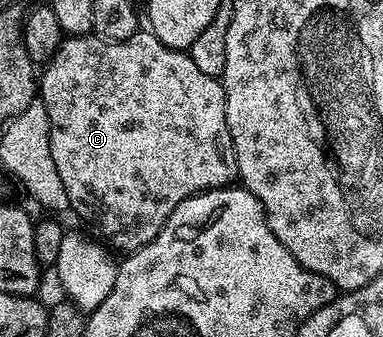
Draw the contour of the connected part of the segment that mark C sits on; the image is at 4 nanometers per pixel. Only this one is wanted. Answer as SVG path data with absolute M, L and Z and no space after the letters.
M138 32L122 42L107 42L96 36L69 36L42 70L45 71L39 74L39 101L47 108L51 160L55 160L59 180L63 180L63 188L67 188L69 210L77 213L83 221L90 222L110 242L105 241L114 251L132 252L143 248L155 240L155 236L159 236L171 212L175 212L183 200L204 194L206 190L232 187L238 181L237 157L225 115L225 89L218 79L207 76L207 72L198 68L186 51L164 46L152 32Z

